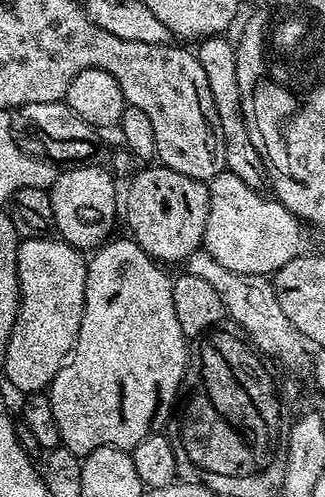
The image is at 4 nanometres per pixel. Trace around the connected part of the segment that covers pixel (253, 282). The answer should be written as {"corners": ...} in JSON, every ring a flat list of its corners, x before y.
{"corners":[[201,247,183,262,183,272,198,275,198,279,206,279,214,291,218,291,218,299,222,299,224,312,236,325,244,328,243,336,261,354,273,353,280,361,288,365,296,365,304,357,306,342,299,331,286,319,282,307,278,307,278,295,274,291,271,280,262,273,239,273,222,267,208,254,208,250]]}

